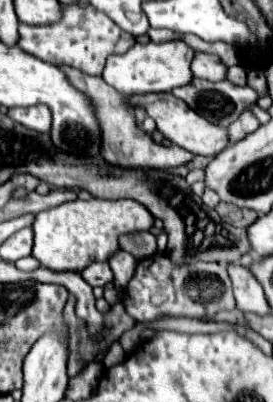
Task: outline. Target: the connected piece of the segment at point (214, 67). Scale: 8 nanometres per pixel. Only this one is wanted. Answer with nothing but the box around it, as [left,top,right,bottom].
[192,53,228,81]

